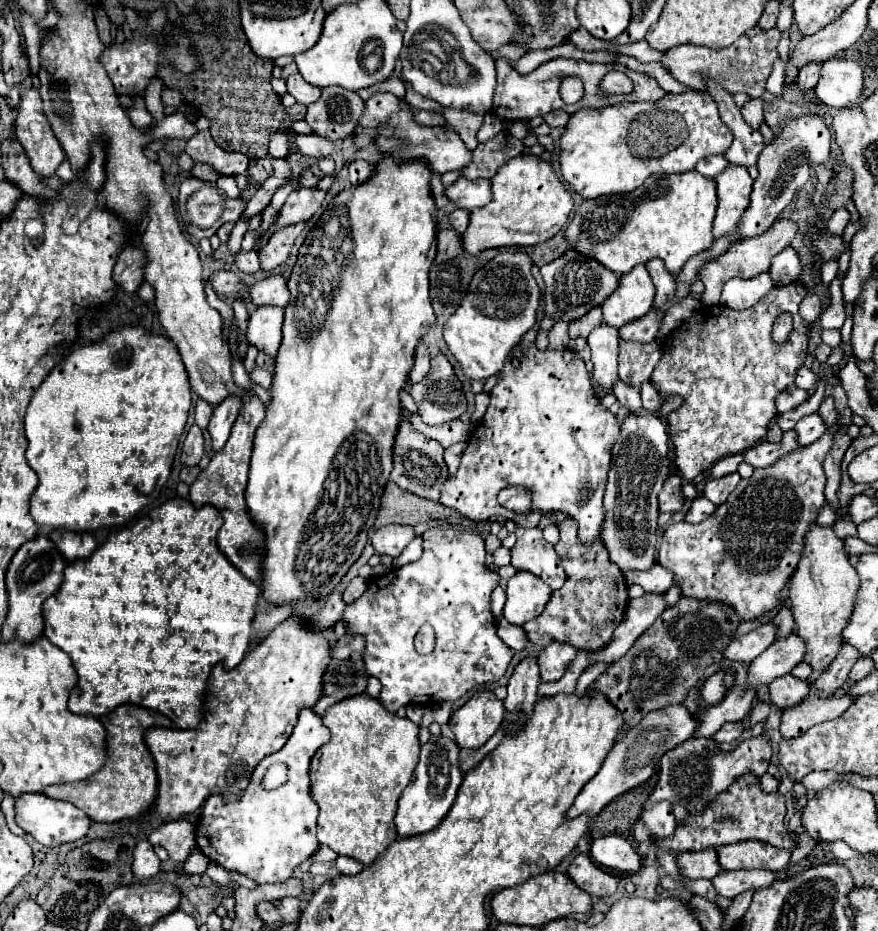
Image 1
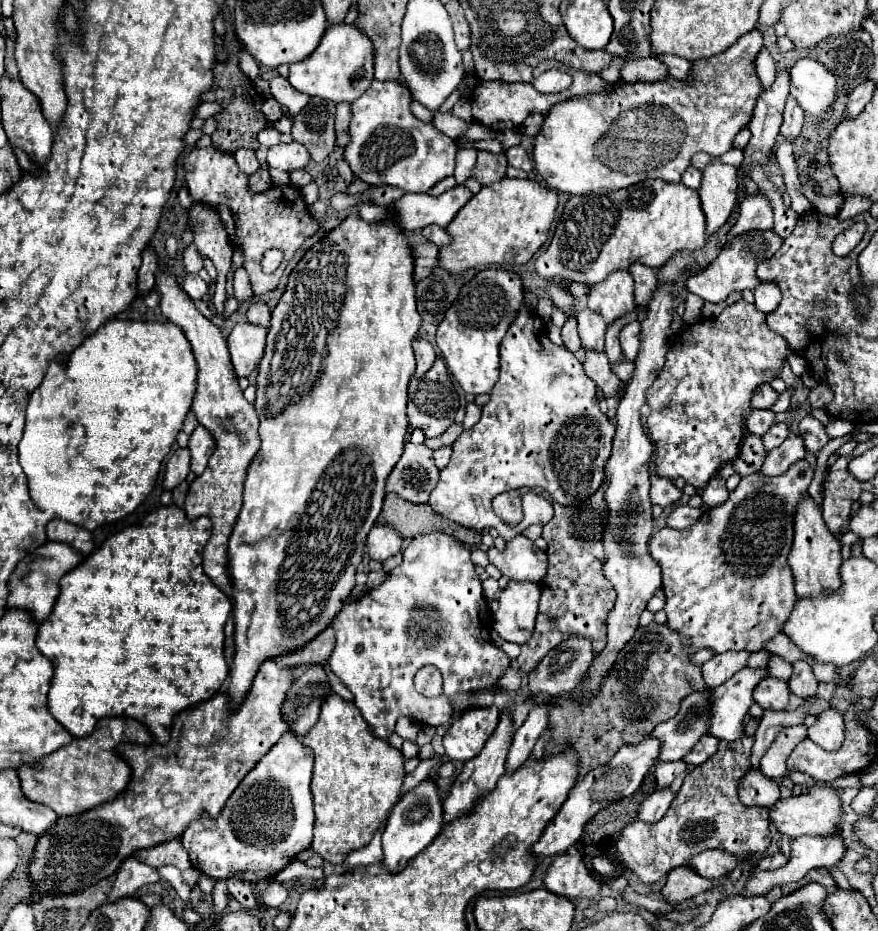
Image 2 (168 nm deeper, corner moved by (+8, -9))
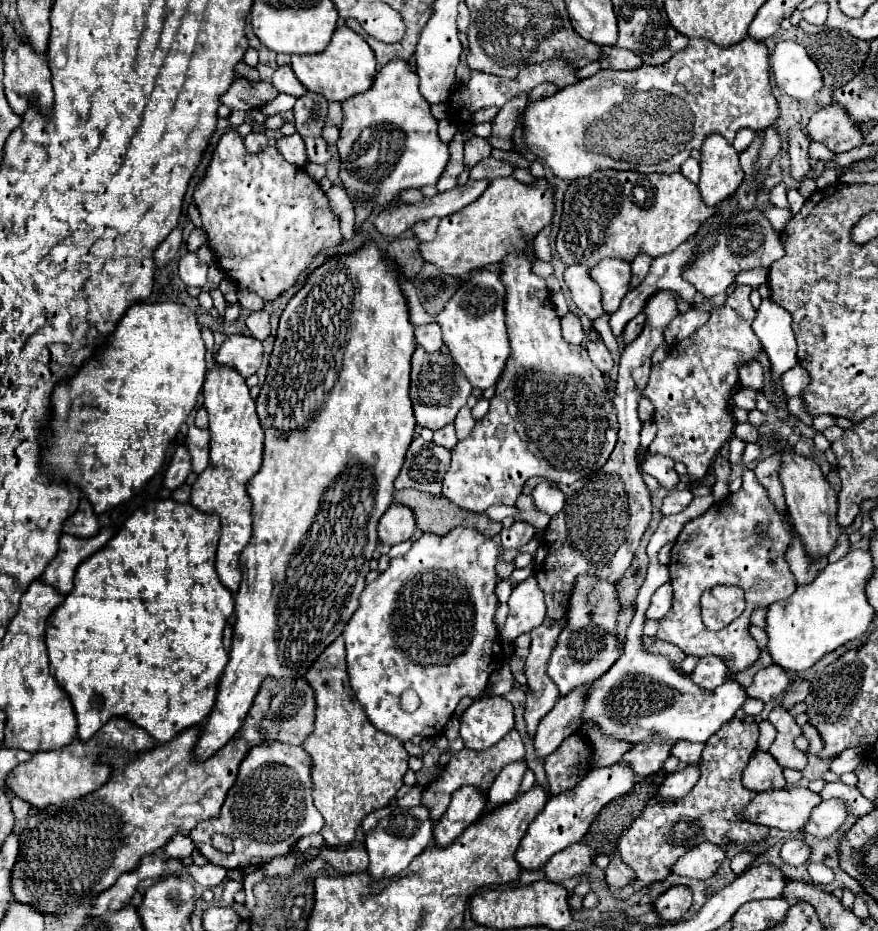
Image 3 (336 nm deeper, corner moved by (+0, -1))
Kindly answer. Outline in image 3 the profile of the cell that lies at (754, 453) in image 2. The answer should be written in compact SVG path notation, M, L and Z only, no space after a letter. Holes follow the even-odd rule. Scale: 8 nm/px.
M732 438L732 440L730 440L730 462L732 462L732 464L740 464L744 448L746 448L746 442L742 442L742 440L738 440L738 438Z

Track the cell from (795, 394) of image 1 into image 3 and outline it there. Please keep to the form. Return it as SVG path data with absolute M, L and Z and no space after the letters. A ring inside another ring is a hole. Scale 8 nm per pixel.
M752 360L752 362L746 362L738 368L738 380L742 386L748 386L748 388L754 388L754 390L760 390L760 386L764 384L764 370L760 366L758 360Z

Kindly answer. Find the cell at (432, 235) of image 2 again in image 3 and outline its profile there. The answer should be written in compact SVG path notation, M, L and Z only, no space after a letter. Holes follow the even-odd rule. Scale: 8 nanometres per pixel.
M430 218L430 220L422 220L422 222L416 222L410 230L414 232L414 236L422 242L430 242L434 240L434 234L438 230L438 218Z

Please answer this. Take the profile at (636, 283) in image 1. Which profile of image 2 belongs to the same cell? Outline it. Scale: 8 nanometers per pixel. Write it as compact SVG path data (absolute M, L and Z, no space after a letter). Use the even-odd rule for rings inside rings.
M614 272L610 278L606 278L606 282L594 284L588 294L588 308L602 314L606 324L634 312L634 278L630 272Z

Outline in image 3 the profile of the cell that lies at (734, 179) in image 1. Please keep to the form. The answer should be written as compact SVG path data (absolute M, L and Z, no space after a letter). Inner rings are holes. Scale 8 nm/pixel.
M710 134L704 140L700 152L702 174L698 190L704 202L714 208L738 190L744 180L744 172L738 162L738 152L722 134Z

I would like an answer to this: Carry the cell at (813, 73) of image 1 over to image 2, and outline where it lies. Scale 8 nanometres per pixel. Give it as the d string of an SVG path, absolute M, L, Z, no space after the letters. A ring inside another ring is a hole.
M788 96L786 108L784 108L784 122L782 122L782 128L780 128L780 132L786 140L794 140L800 134L802 118L804 118L804 110L796 102L796 98Z

